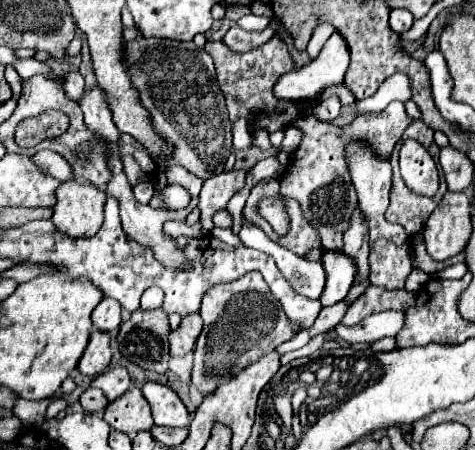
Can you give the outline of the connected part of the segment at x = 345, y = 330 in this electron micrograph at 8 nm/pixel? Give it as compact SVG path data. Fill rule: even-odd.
M382 311L368 315L354 327L338 325L338 337L346 343L374 343L384 337L396 337L404 327L404 313L402 311Z

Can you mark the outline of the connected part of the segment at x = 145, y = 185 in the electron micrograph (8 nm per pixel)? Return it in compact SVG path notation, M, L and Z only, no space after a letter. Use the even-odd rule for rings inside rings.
M150 181L141 182L133 188L133 193L139 203L148 205L154 194L154 186Z

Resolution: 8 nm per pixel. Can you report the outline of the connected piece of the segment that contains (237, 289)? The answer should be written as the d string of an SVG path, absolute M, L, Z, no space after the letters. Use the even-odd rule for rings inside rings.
M250 271L232 283L218 285L216 289L208 291L202 301L200 315L204 319L204 329L194 347L190 383L204 397L224 385L232 373L240 373L240 369L256 361L256 357L272 353L280 343L294 337L280 303L270 295L268 285L258 271Z

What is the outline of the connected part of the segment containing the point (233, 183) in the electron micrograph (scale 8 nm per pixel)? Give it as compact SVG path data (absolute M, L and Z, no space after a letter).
M228 171L214 175L208 179L200 191L198 197L198 209L200 209L200 227L204 233L210 233L214 229L212 215L220 209L226 209L228 201L246 187L246 171Z

